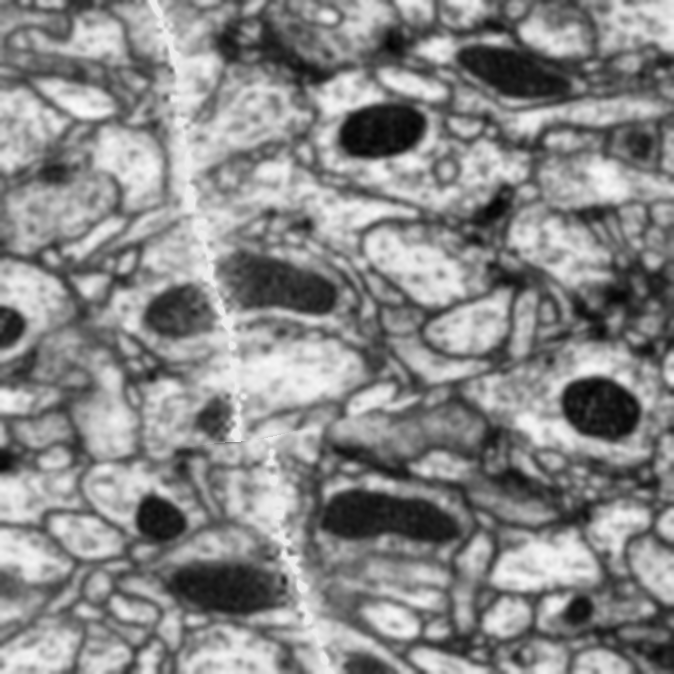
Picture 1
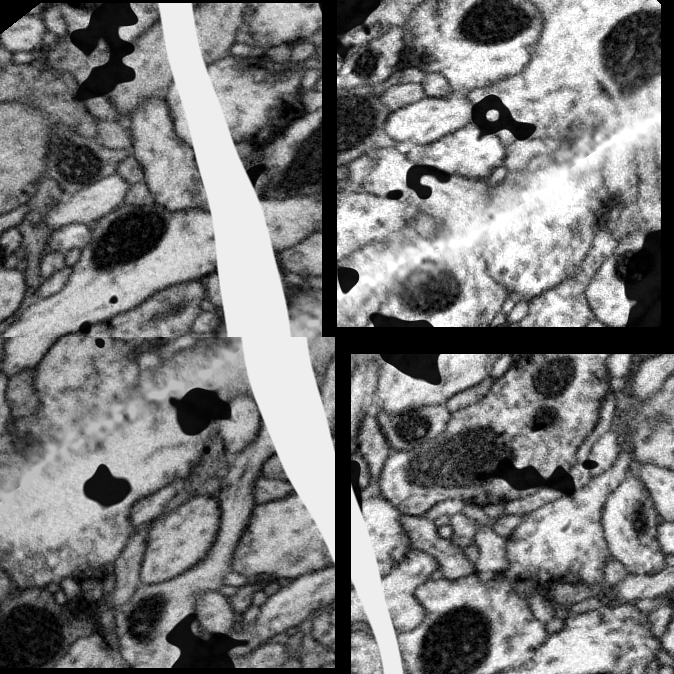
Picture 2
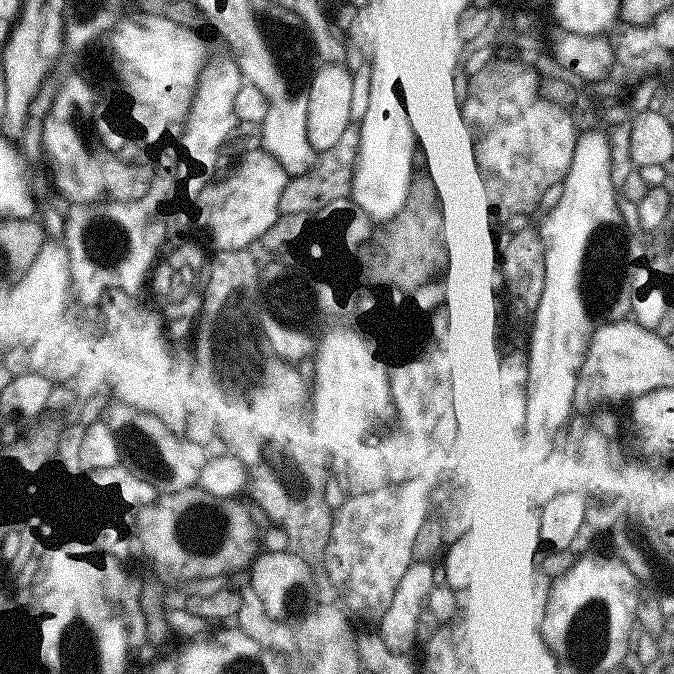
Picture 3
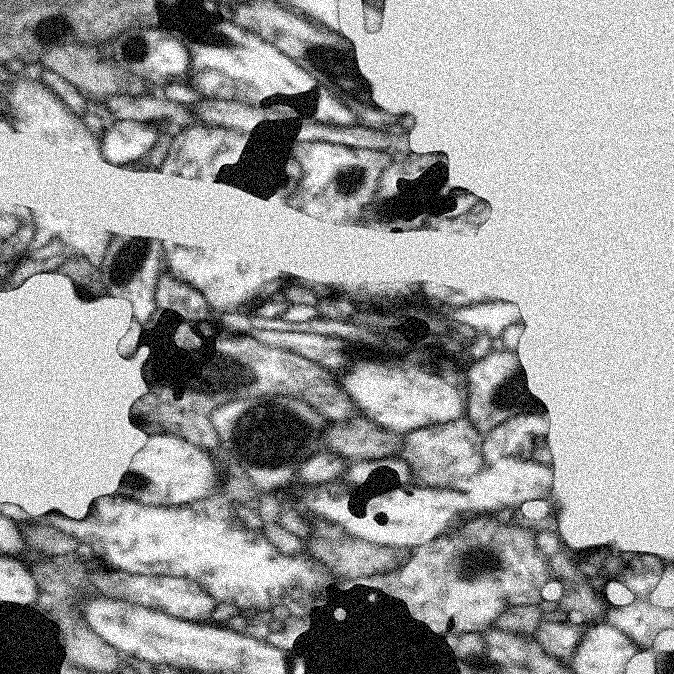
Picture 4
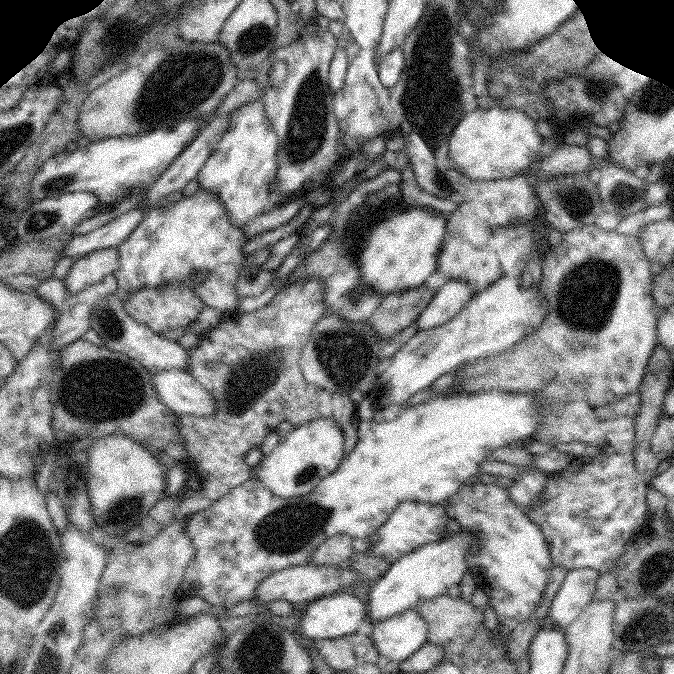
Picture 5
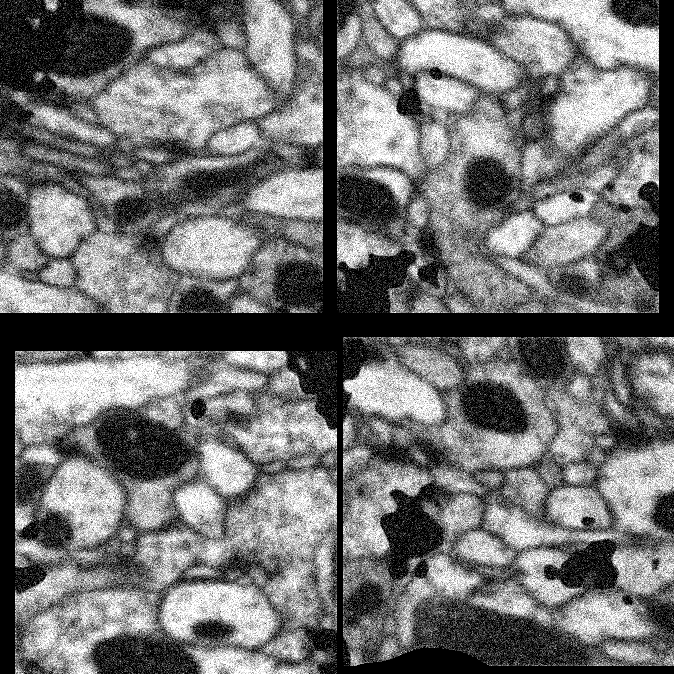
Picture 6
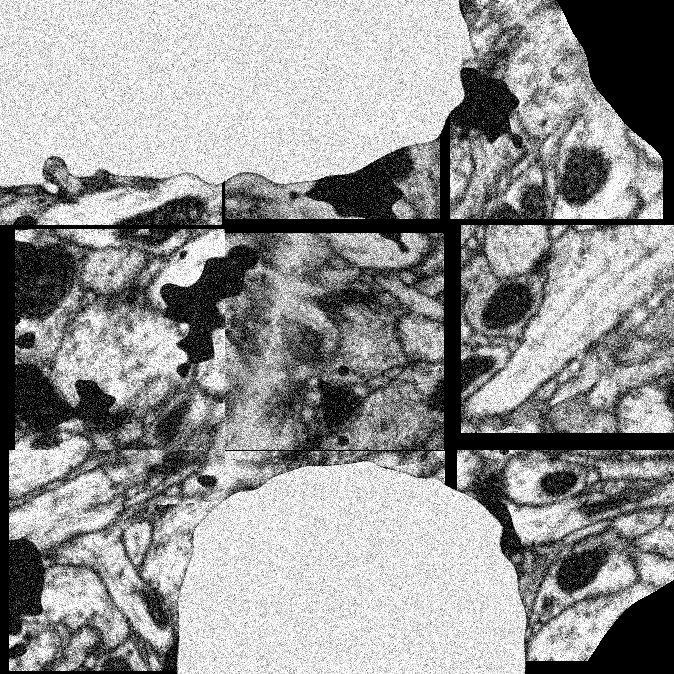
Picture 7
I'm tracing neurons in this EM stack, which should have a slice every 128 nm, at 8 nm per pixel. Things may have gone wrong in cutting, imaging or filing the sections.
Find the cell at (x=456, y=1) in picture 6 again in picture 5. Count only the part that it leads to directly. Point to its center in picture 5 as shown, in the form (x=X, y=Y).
(x=302, y=583)

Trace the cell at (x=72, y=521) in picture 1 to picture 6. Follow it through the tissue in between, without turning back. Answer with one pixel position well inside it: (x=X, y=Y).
(x=437, y=89)

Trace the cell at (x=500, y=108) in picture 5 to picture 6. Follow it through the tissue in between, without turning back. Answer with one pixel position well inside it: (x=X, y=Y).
(x=211, y=247)

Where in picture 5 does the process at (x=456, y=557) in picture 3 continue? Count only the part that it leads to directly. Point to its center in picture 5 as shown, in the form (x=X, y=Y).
(x=340, y=613)

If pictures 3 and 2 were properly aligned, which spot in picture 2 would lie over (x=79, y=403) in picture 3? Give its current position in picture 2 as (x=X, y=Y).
(x=650, y=585)

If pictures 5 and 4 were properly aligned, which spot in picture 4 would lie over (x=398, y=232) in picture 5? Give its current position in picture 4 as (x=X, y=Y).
(x=416, y=388)

